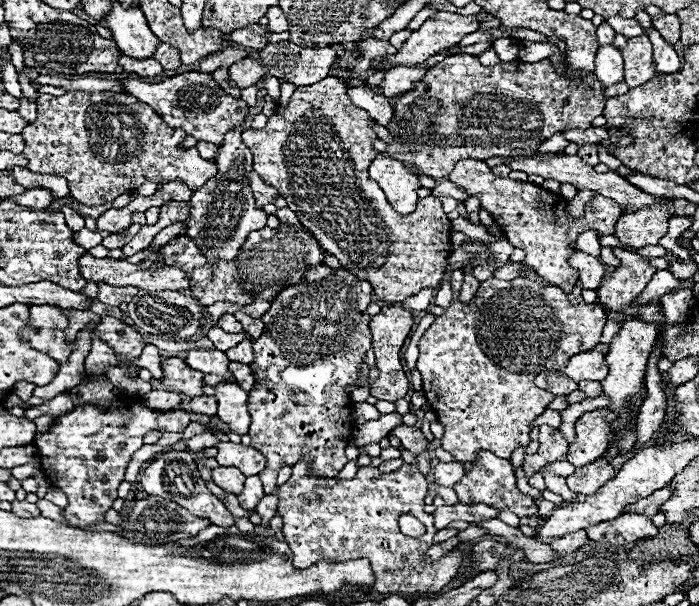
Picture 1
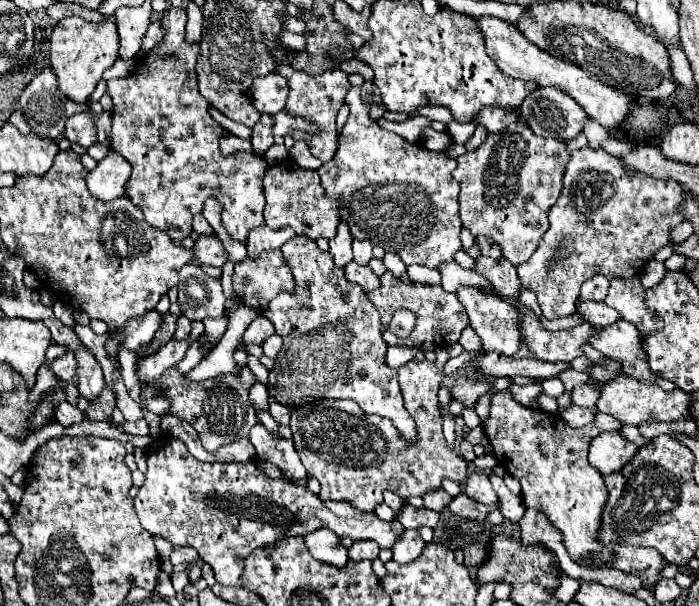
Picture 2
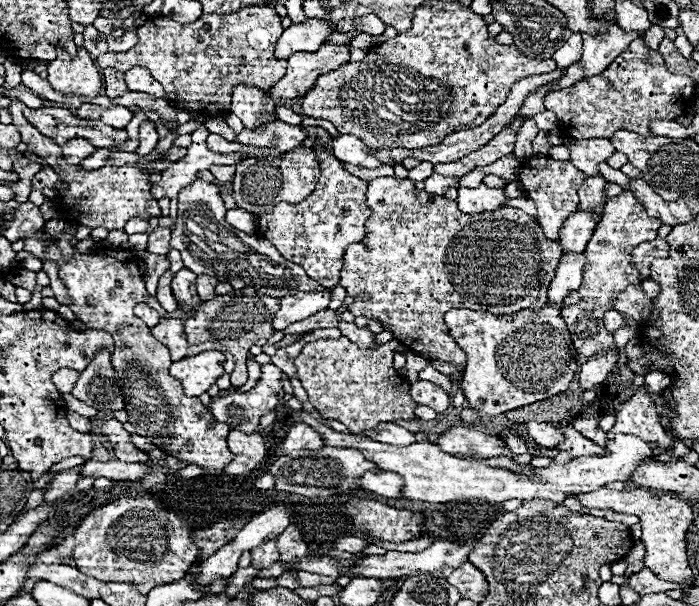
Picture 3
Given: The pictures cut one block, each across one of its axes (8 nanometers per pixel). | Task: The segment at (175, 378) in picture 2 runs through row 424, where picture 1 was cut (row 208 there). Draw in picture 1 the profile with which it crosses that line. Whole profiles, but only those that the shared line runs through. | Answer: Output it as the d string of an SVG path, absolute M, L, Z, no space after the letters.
M242 126L230 130L224 138L224 146L218 150L214 162L218 166L218 174L208 180L200 190L196 190L190 198L192 216L184 224L188 226L186 236L194 238L198 248L206 254L208 262L216 260L232 260L238 256L240 246L246 242L252 230L260 230L266 226L268 214L254 208L254 196L248 186L248 174L252 168L252 152L240 140Z

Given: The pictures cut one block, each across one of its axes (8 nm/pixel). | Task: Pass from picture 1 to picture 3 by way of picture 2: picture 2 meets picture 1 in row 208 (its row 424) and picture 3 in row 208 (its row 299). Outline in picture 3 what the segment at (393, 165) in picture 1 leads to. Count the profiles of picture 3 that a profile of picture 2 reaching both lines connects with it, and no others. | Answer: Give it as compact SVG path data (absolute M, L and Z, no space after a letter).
M314 146L312 150L316 152L320 162L320 178L314 192L306 200L290 208L284 208L284 202L278 204L272 214L260 218L258 234L270 240L288 262L302 266L312 280L332 290L340 282L342 256L346 246L360 242L366 234L364 224L372 214L366 206L368 182L348 174L342 168L342 162L324 148Z

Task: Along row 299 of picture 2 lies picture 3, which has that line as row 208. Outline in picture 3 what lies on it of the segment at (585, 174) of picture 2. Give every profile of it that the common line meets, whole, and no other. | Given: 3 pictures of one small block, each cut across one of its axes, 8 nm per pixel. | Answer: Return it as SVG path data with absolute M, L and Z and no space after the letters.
M542 156L542 158L526 158L522 162L518 178L524 186L526 196L532 198L538 208L536 220L542 226L544 234L548 236L548 240L556 240L560 226L564 226L564 218L568 218L568 214L574 214L578 210L578 190L584 184L586 174L574 168L570 162L556 162L548 156Z

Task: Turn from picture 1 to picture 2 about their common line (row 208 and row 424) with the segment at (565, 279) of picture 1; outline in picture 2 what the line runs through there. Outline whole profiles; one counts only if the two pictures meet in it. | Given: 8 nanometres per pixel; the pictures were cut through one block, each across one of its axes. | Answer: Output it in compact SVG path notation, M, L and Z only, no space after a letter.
M498 392L492 398L490 418L484 422L484 430L494 448L494 456L498 464L502 464L522 484L522 502L528 508L542 510L552 520L552 524L562 530L564 546L572 560L578 560L590 552L596 552L600 560L612 560L610 546L604 546L602 542L596 540L598 528L600 528L600 514L602 514L608 492L606 492L602 474L588 462L588 446L592 438L596 438L598 434L606 430L620 430L620 428L622 424L616 422L616 418L612 418L610 414L596 412L590 424L582 428L572 428L558 414L546 414L542 410L534 410L534 408L526 408L518 404L510 392Z

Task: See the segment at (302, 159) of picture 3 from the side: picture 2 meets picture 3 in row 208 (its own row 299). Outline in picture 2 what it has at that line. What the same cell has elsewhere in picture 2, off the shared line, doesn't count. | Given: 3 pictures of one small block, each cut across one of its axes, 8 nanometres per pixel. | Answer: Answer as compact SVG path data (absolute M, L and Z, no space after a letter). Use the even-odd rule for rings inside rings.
M268 250L260 258L244 258L234 264L234 292L246 306L264 314L268 302L280 290L294 290L294 278L284 264L280 250ZM248 280L248 284L244 284Z

